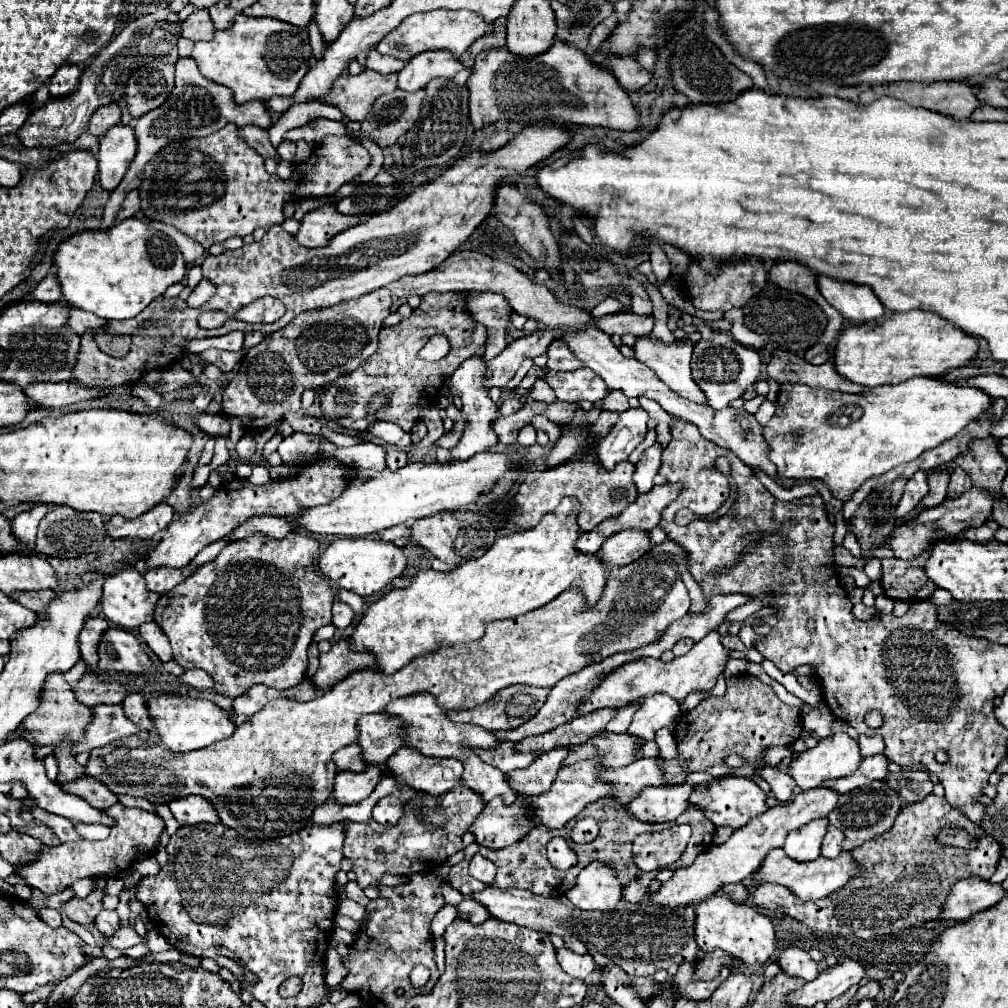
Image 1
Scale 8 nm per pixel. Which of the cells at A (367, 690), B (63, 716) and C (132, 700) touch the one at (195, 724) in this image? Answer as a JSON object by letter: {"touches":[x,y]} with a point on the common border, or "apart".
{"A":{"touches":[196,749]},"B":"apart","C":{"touches":[149,713]}}

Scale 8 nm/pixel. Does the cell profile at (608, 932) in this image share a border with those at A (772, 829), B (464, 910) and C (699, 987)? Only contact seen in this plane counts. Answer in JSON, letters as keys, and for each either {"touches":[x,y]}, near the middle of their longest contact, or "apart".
{"A":{"touches":[669,905]},"B":{"touches":[482,904]},"C":{"touches":[687,961]}}

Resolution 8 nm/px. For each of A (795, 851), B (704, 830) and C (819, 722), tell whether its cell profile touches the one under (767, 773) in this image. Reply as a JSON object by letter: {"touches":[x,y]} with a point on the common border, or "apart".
{"A":"apart","B":"apart","C":"apart"}

